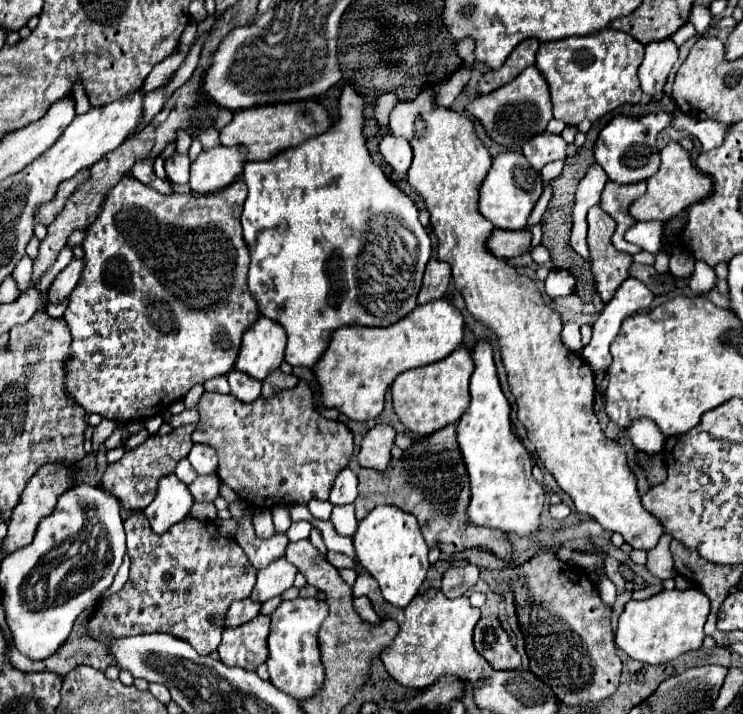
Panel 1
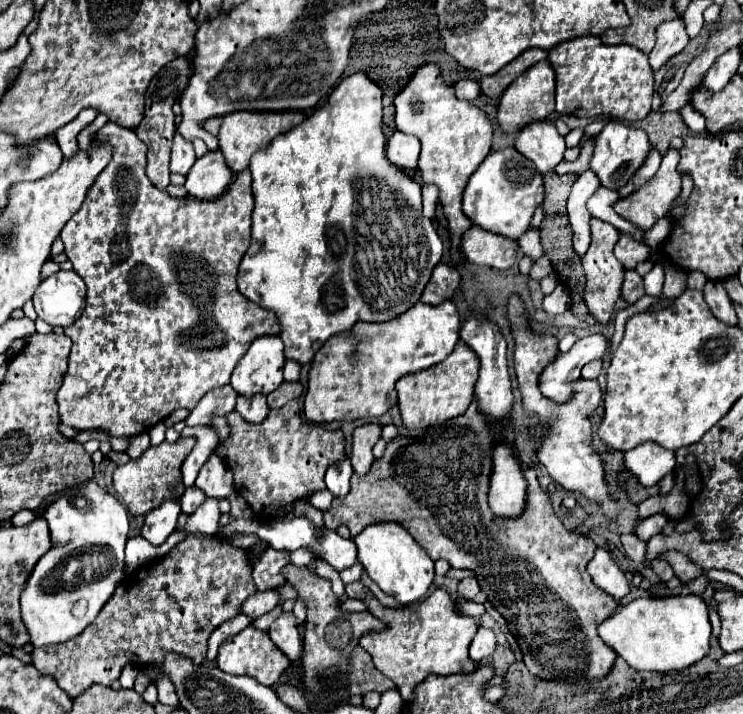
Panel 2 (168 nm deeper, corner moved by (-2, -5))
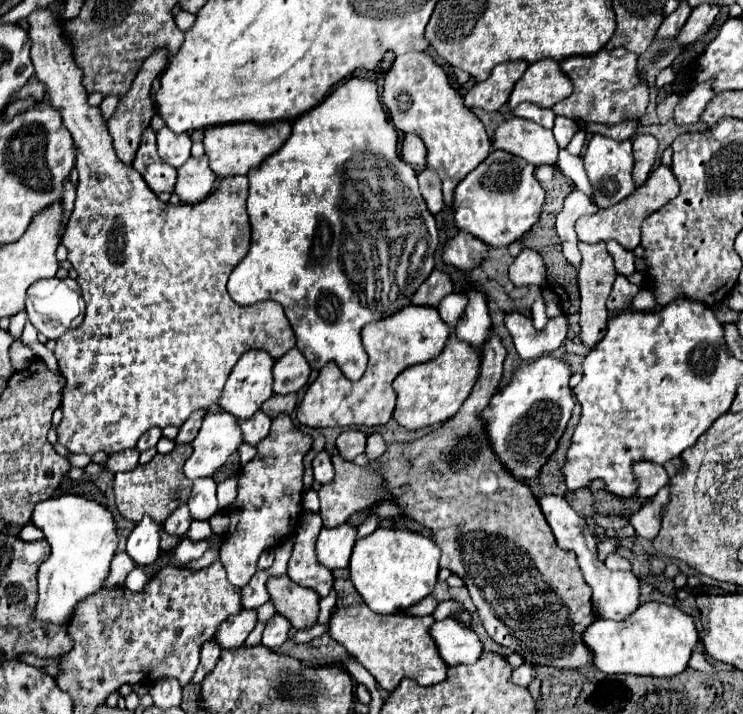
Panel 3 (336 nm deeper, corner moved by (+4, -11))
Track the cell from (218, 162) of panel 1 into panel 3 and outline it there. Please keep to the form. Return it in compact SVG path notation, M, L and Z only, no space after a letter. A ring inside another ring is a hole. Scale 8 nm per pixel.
M207 156L189 158L183 166L177 168L175 194L183 202L201 202L207 198L215 186L217 176L209 168Z

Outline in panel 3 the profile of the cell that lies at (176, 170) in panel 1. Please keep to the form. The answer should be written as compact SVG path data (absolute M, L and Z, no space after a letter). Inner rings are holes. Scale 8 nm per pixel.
M161 128L157 132L157 152L167 164L179 168L191 156L191 138L189 134L175 134L169 128Z

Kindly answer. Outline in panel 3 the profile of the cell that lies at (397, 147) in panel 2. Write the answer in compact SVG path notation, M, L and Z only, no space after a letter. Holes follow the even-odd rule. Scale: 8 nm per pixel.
M405 134L403 142L401 142L401 156L407 164L411 164L417 172L421 172L425 166L427 166L427 150L425 150L425 144L419 136L413 136L413 134Z

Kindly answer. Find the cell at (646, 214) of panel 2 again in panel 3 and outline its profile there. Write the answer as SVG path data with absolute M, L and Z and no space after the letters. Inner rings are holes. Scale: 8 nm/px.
M659 166L651 172L651 176L647 178L647 182L637 190L633 192L627 200L621 200L619 204L611 206L611 208L605 208L605 210L597 210L595 214L591 216L581 216L577 220L577 238L581 242L589 242L589 244L595 244L595 242L607 242L607 240L617 240L625 250L635 250L639 246L639 238L641 238L641 222L657 212L659 208L663 208L671 198L675 198L679 194L679 182L675 180L673 172L669 166Z

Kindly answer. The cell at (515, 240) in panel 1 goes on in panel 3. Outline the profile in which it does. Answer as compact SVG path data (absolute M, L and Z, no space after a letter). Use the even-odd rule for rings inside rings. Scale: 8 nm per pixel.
M459 232L455 238L451 238L445 244L441 258L445 264L451 264L455 268L473 270L483 262L483 258L487 256L487 250L489 246L483 244L481 240L475 240L475 236L467 232Z

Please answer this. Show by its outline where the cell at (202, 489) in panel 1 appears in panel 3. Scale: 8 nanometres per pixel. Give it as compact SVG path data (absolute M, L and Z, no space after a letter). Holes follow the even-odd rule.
M183 504L181 508L177 508L163 524L165 532L171 534L171 536L185 536L185 532L189 530L189 524L191 524L191 516L187 512L187 506Z

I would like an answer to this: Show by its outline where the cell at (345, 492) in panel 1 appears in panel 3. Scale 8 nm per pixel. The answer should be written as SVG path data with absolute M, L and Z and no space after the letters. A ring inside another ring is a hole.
M323 450L319 452L315 458L313 458L313 476L319 484L329 484L333 482L333 476L335 476L335 470L333 470L333 464L331 464L331 456Z

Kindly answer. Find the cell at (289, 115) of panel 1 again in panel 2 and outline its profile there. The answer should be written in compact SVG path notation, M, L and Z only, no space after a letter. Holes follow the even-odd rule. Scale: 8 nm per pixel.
M233 112L223 116L223 124L219 128L219 150L223 152L229 168L237 174L241 170L245 170L249 166L249 158L259 152L265 150L271 140L287 130L291 130L293 126L301 124L307 116L303 112Z

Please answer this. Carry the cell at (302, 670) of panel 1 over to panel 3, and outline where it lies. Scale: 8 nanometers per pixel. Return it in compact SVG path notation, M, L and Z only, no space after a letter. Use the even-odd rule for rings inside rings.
M275 614L271 620L267 620L265 624L265 632L263 632L263 644L267 648L279 648L285 640L287 640L287 632L289 632L291 624L287 618Z

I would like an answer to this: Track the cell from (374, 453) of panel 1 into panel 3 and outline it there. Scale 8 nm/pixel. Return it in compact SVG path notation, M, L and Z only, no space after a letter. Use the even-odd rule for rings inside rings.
M349 428L337 436L337 450L347 462L353 462L353 458L365 450L365 442L367 442L367 434L363 430Z

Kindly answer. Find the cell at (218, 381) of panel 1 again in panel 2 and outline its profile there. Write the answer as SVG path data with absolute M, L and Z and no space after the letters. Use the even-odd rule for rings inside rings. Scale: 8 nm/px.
M229 384L211 390L211 392L205 394L205 398L201 398L201 402L191 410L191 414L187 416L185 424L187 424L187 426L209 424L213 418L225 416L227 412L231 412L231 410L235 408L235 398L237 398L237 392L235 392L233 386L229 386Z

